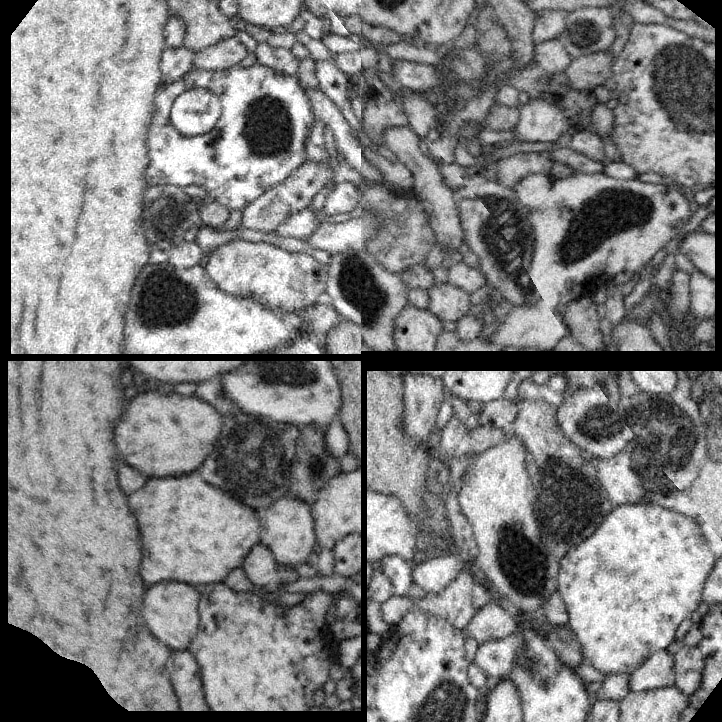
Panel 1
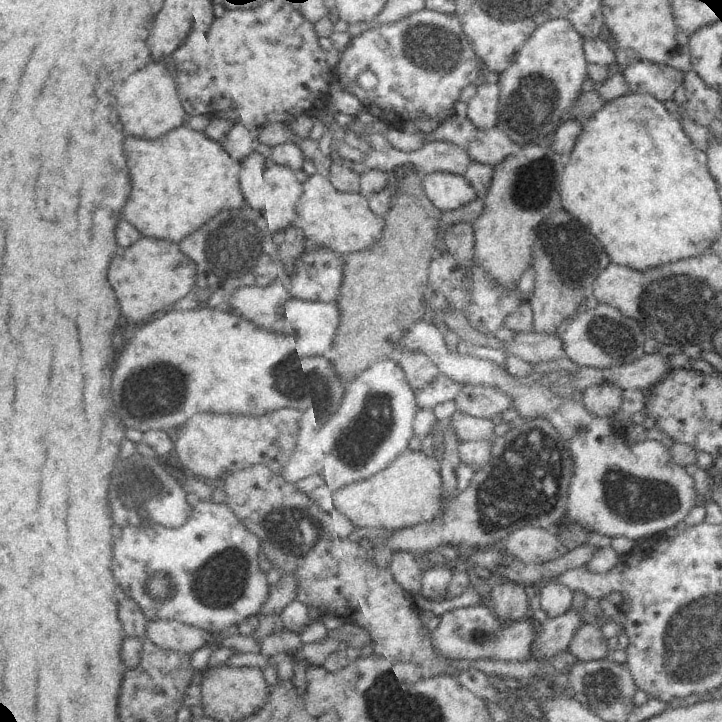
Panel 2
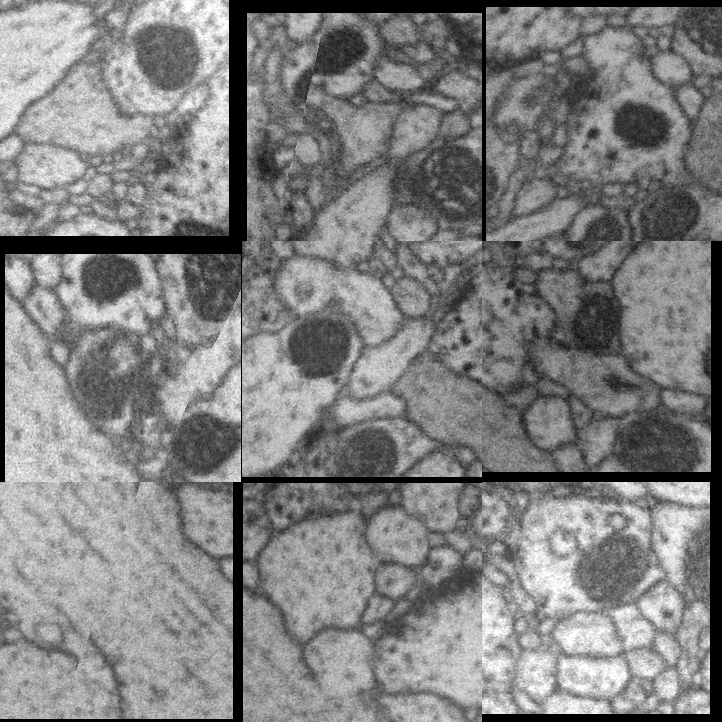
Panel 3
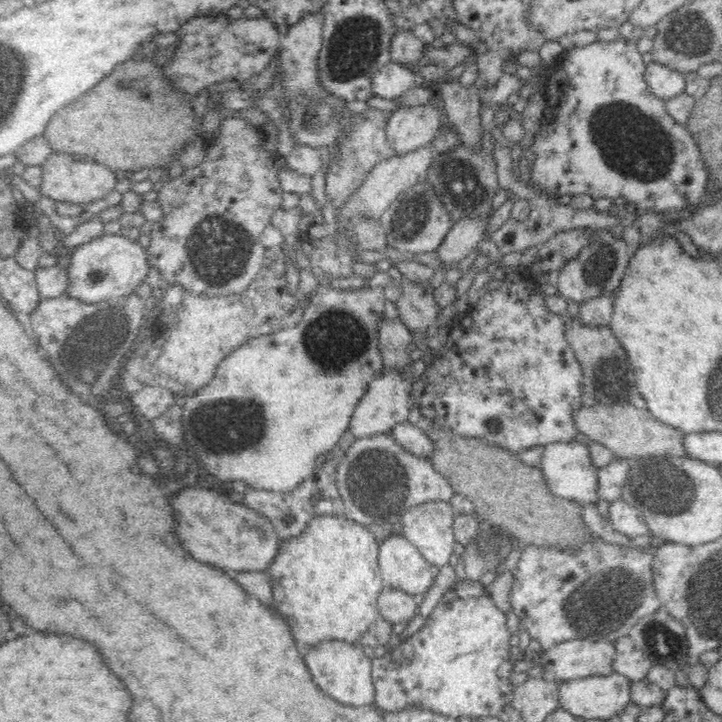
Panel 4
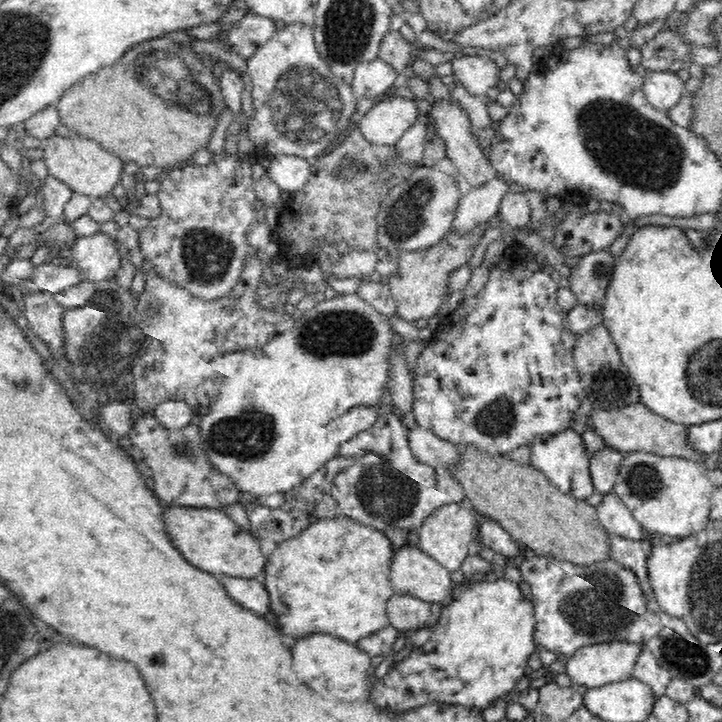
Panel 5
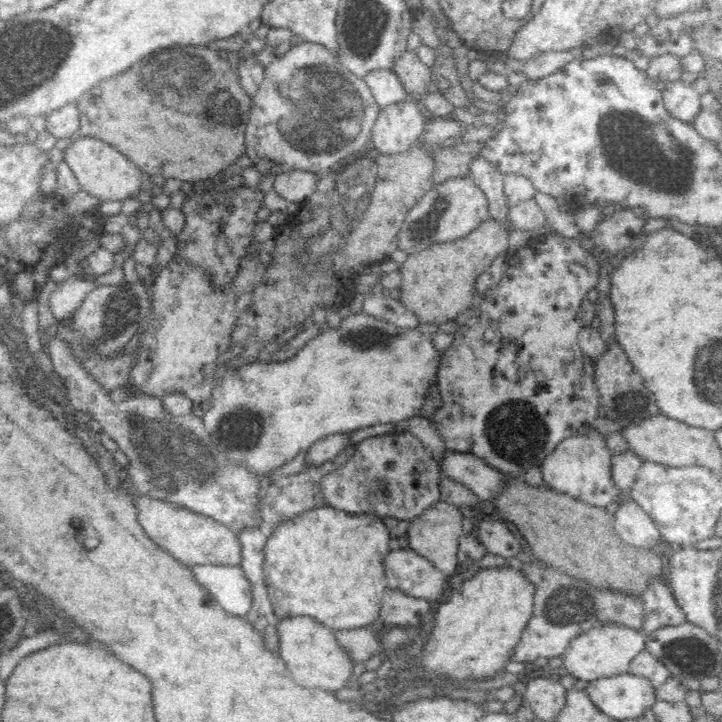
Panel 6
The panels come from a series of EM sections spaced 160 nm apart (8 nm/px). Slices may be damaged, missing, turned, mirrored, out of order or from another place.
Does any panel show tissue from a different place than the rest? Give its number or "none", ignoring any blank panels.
none

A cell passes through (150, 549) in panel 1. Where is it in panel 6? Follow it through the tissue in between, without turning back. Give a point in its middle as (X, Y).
(326, 564)

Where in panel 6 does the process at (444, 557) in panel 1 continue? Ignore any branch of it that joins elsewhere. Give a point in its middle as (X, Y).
(582, 467)

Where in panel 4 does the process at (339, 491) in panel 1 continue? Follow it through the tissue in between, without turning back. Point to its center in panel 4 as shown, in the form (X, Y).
(431, 528)

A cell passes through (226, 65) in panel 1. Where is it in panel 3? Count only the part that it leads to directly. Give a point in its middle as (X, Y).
(48, 270)

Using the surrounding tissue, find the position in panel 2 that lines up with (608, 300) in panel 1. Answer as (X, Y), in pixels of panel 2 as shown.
(636, 413)

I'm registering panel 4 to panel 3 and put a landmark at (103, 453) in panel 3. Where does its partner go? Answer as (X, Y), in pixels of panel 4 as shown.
(89, 421)

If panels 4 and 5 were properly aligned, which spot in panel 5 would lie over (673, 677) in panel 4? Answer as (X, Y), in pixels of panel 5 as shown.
(686, 686)

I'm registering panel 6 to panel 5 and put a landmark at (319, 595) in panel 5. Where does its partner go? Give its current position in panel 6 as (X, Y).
(308, 590)

